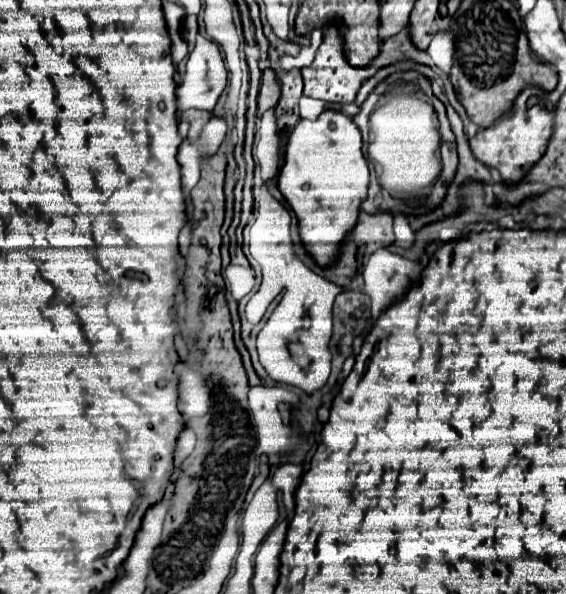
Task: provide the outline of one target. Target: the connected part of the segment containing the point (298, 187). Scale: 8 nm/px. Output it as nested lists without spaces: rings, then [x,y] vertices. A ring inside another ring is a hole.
[[[324,110],[316,120],[302,118],[298,126],[294,126],[286,142],[284,162],[278,174],[278,190],[282,192],[282,196],[298,216],[300,236],[306,250],[314,256],[314,260],[320,266],[332,264],[338,254],[340,242],[356,224],[360,202],[366,198],[366,190],[368,190],[368,164],[362,154],[362,136],[358,126],[352,122],[352,118],[336,110]]]

